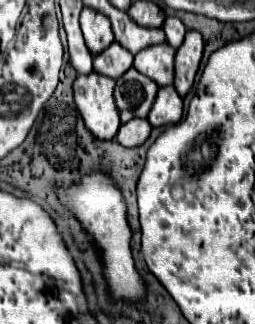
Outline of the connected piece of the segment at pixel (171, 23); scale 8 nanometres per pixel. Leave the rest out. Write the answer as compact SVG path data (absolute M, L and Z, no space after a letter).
M174 16L172 18L166 18L162 28L166 32L166 42L168 44L174 44L174 48L178 48L182 44L182 40L184 40L184 34L186 34L186 28L184 28L182 20L178 20Z

